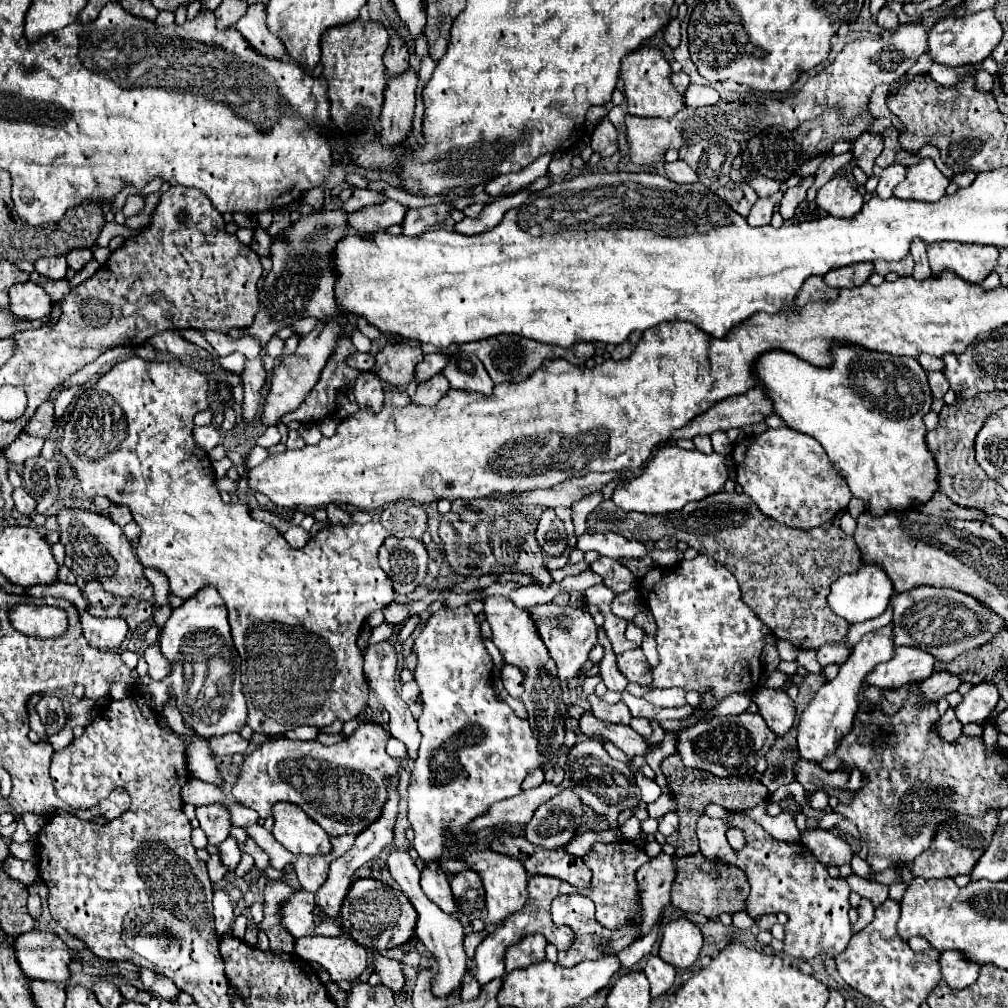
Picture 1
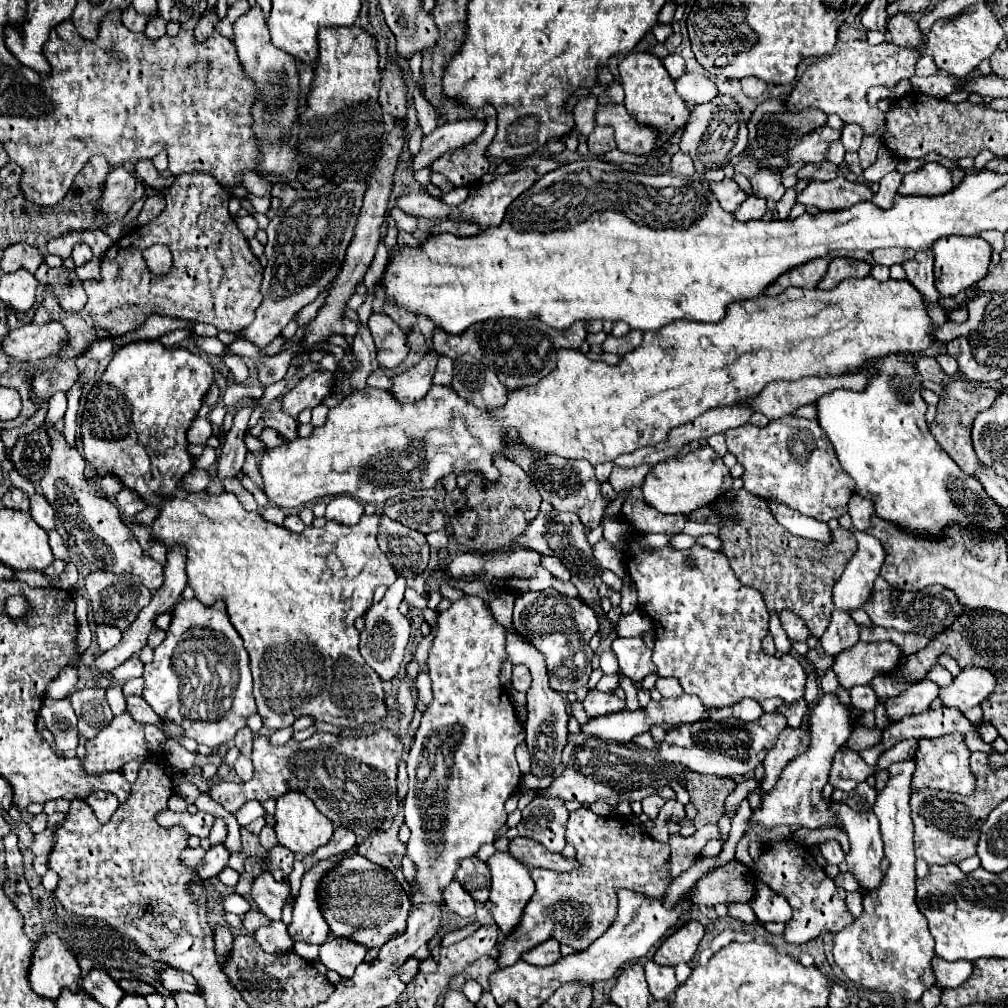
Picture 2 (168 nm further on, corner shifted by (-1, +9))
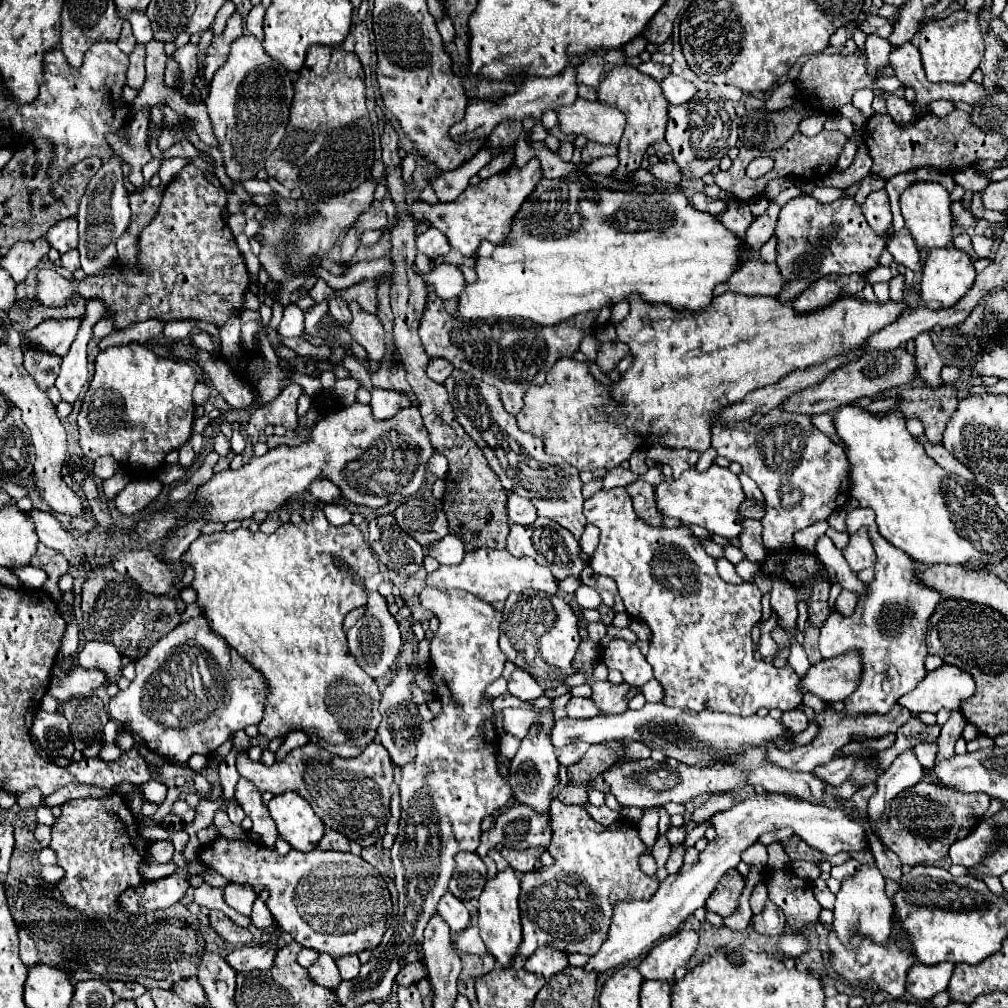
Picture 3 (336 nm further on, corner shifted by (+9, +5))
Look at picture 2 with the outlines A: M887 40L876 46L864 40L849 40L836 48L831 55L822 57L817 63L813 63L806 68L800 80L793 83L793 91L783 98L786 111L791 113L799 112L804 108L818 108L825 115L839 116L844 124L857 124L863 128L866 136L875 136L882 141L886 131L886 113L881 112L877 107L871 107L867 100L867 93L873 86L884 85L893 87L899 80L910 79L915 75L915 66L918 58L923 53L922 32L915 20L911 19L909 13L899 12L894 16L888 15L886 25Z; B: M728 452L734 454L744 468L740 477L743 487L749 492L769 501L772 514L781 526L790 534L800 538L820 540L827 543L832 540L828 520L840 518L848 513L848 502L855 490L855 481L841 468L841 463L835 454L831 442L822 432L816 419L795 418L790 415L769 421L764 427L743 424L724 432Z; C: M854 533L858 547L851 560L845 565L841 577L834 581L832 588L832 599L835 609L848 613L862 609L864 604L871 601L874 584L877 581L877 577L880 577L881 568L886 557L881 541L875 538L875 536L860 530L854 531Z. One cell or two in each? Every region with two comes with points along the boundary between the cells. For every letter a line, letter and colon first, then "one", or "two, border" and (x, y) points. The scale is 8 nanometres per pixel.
A: two, border (887, 40), (889, 39), (898, 46), (910, 46), (913, 49), (920, 49)
B: two, border (769, 501), (771, 499), (777, 500), (800, 513), (812, 516), (825, 523)
C: one

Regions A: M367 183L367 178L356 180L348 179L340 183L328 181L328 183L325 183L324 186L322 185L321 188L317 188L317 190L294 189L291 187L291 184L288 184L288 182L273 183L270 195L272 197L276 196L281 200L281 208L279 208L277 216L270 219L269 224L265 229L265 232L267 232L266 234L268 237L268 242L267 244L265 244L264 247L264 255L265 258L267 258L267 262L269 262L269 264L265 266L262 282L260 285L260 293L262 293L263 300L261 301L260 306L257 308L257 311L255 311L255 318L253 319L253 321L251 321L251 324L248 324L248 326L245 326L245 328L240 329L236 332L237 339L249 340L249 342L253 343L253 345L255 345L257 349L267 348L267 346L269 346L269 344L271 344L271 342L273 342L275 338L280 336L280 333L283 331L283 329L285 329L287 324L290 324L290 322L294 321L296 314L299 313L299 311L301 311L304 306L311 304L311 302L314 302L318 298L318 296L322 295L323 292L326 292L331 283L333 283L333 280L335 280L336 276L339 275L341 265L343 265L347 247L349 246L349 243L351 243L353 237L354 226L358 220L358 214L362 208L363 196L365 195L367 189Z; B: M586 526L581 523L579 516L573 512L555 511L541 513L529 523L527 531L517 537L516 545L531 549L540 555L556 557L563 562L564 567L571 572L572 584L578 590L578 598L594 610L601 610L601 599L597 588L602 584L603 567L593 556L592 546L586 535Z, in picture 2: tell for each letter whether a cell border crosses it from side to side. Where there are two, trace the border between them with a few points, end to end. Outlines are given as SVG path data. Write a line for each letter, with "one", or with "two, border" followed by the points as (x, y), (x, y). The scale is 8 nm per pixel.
A: one
B: one

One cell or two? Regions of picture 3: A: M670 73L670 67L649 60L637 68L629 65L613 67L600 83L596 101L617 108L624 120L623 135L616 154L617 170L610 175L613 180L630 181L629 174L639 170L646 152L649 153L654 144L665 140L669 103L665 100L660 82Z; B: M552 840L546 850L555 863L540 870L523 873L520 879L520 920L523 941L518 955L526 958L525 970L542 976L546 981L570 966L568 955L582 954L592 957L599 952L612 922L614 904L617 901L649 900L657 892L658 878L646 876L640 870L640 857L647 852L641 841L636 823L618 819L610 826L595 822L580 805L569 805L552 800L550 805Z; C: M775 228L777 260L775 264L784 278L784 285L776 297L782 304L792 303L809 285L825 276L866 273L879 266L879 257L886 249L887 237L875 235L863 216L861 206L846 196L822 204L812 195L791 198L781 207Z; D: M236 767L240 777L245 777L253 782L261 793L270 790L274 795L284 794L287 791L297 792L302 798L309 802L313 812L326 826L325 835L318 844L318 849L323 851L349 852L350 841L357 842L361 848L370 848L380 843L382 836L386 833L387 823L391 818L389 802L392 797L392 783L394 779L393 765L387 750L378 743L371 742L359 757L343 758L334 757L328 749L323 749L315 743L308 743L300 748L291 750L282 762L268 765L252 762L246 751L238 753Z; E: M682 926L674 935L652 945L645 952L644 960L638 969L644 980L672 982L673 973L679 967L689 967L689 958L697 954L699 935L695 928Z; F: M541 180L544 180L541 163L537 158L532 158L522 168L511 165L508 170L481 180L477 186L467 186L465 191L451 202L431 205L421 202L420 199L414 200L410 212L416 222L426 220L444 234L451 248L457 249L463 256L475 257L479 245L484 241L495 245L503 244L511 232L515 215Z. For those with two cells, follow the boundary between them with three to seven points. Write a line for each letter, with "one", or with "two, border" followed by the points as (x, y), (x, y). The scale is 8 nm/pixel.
A: two, border (636, 69), (650, 75), (659, 83)
B: two, border (567, 955), (554, 946), (541, 945), (526, 958)
C: one
D: two, border (326, 829), (330, 828), (340, 831), (350, 840)
E: one
F: one

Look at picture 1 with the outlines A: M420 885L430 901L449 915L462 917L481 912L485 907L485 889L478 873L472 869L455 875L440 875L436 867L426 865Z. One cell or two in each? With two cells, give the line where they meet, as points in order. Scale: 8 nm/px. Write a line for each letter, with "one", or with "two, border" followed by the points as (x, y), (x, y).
A: two, border (449, 876), (448, 882), (451, 893), (458, 908), (463, 913)

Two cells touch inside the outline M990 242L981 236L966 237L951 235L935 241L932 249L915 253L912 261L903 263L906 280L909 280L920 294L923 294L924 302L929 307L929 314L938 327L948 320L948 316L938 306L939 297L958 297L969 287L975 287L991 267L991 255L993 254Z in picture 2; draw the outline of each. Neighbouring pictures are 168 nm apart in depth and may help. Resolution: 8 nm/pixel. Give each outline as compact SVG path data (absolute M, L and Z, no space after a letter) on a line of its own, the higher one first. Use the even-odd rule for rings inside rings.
M951 235L935 241L932 246L934 257L935 287L940 297L958 297L969 287L975 287L991 267L993 254L990 242L981 236L966 237Z
M932 249L915 253L912 261L907 261L902 266L906 273L906 280L909 280L920 294L923 294L924 302L930 309L931 319L938 324L938 327L942 326L948 320L948 316L938 306L940 294L935 287Z

